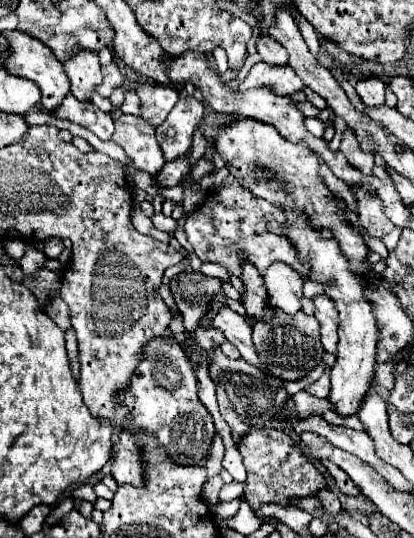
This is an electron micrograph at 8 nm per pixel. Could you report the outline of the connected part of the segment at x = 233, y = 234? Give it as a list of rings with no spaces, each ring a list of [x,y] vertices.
[[[228,175],[222,187],[210,193],[206,201],[198,207],[198,211],[194,211],[186,219],[184,231],[200,261],[220,263],[236,277],[240,277],[242,259],[250,259],[250,263],[256,265],[260,275],[266,271],[270,263],[286,261],[288,265],[294,265],[294,269],[304,277],[306,269],[298,265],[298,257],[294,257],[294,249],[290,249],[290,241],[284,241],[284,237],[278,237],[276,233],[270,233],[266,229],[266,213],[272,213],[274,217],[278,217],[278,221],[284,221],[282,213],[278,213],[278,209],[272,203],[258,199],[248,189],[244,189],[236,177]]]

